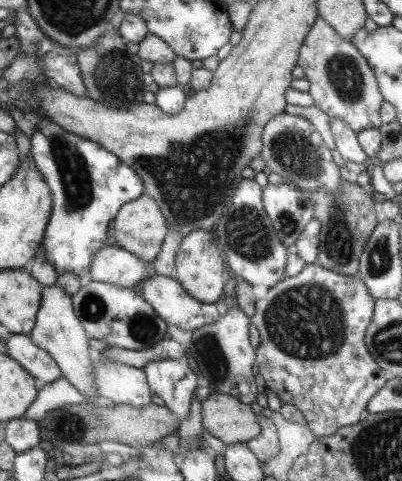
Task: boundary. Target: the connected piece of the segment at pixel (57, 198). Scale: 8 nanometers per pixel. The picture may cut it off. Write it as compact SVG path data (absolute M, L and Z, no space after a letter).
M30 112L26 118L38 125L31 137L33 155L54 193L55 208L43 247L60 275L72 272L87 282L92 279L94 258L108 246L110 223L124 205L143 194L145 182L101 142L70 132L40 112Z

